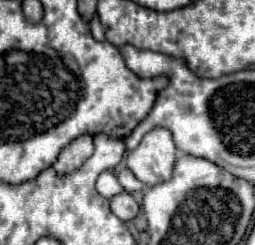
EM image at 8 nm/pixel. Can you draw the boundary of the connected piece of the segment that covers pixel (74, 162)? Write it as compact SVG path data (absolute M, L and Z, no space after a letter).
M83 134L61 150L53 168L59 174L69 174L77 170L77 166L81 166L81 162L85 162L85 158L89 158L91 154L93 154L93 138L89 134Z

